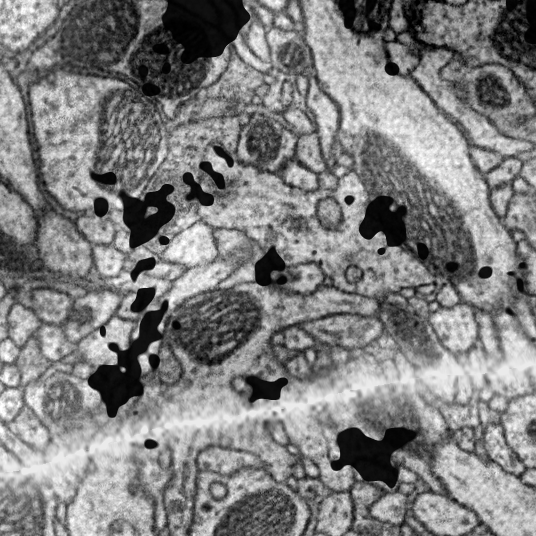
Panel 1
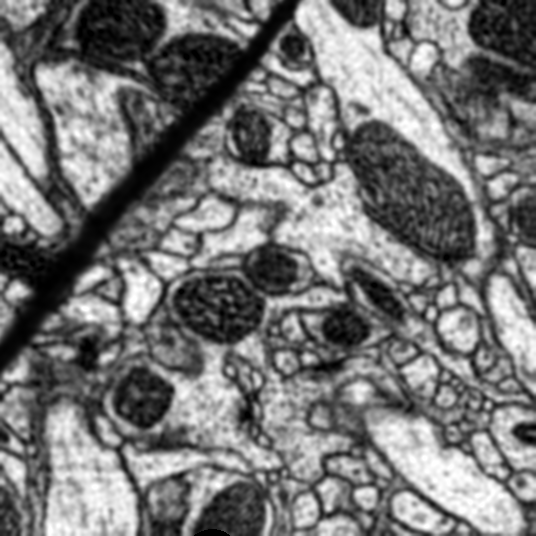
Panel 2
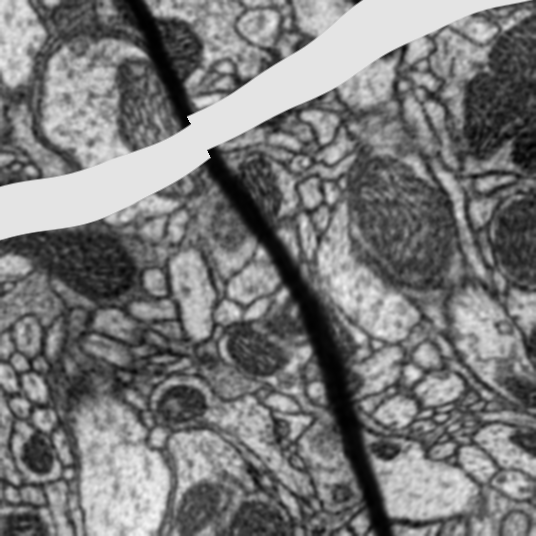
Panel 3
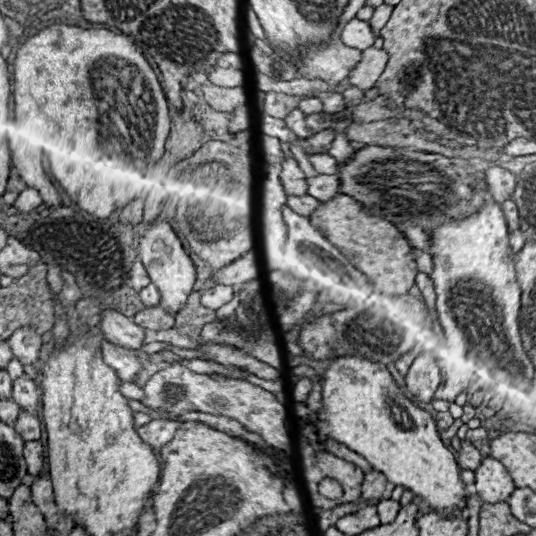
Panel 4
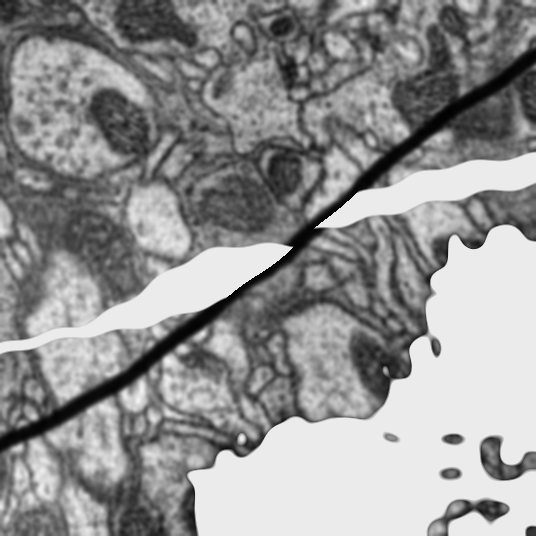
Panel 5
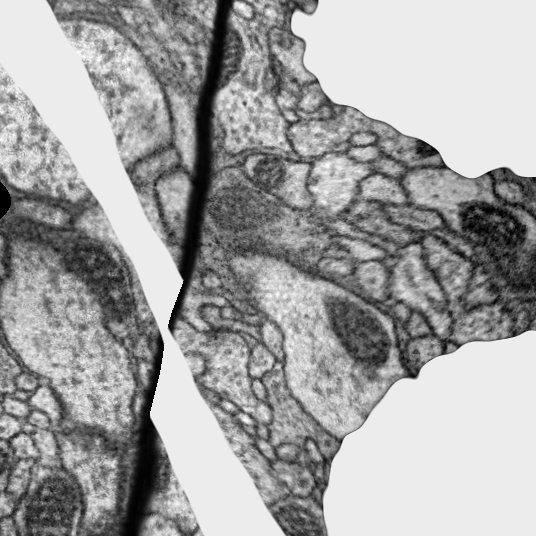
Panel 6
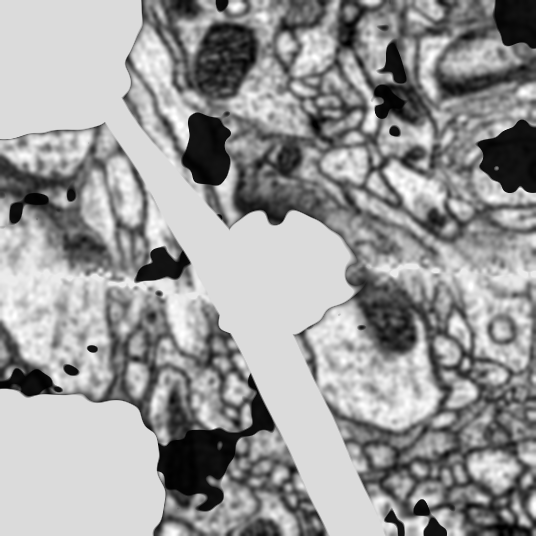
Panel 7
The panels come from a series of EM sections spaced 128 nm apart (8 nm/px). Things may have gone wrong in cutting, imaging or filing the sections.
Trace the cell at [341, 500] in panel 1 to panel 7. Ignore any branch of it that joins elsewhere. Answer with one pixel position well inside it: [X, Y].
[428, 494]

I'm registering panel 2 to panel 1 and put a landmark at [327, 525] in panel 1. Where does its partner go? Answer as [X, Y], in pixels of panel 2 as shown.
[294, 518]

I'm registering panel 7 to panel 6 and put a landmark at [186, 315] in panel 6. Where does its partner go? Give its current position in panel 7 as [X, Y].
[173, 331]

